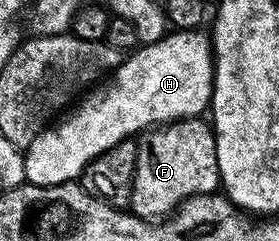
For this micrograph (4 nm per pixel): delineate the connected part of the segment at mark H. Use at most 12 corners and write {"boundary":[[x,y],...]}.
{"boundary":[[212,40],[137,47],[23,152],[23,178],[79,180],[106,149],[212,101]]}

